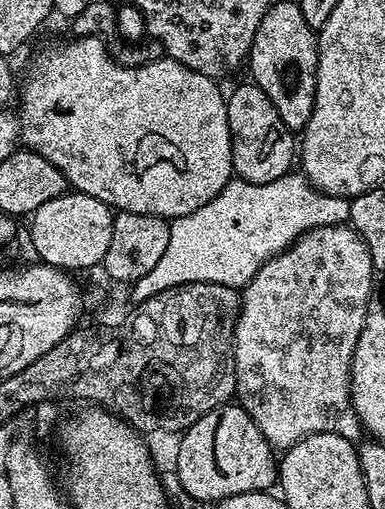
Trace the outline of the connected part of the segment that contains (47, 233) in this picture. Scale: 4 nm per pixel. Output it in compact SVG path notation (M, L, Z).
M82 191L68 193L39 205L29 223L29 239L38 260L49 267L60 267L70 273L78 273L84 267L104 264L107 245L111 245L114 208Z

